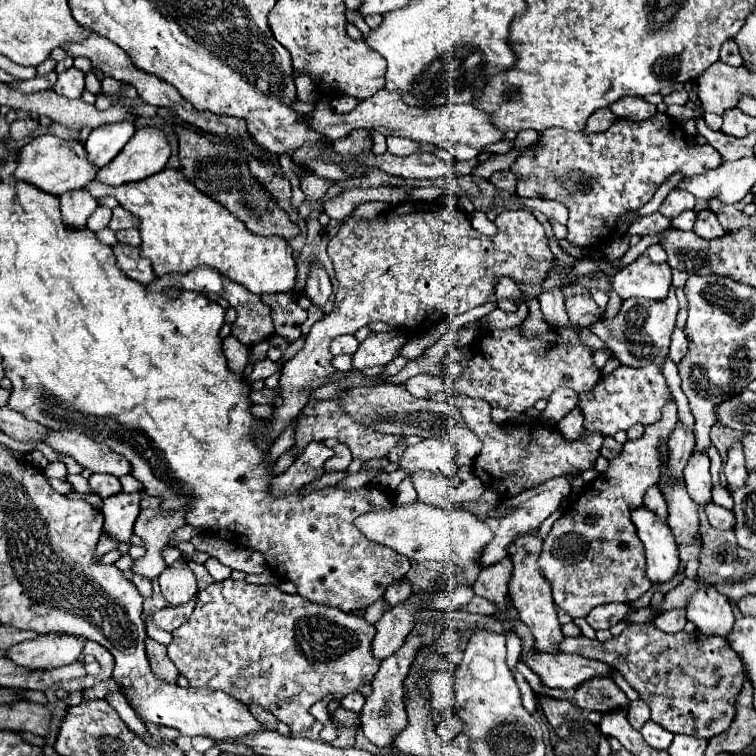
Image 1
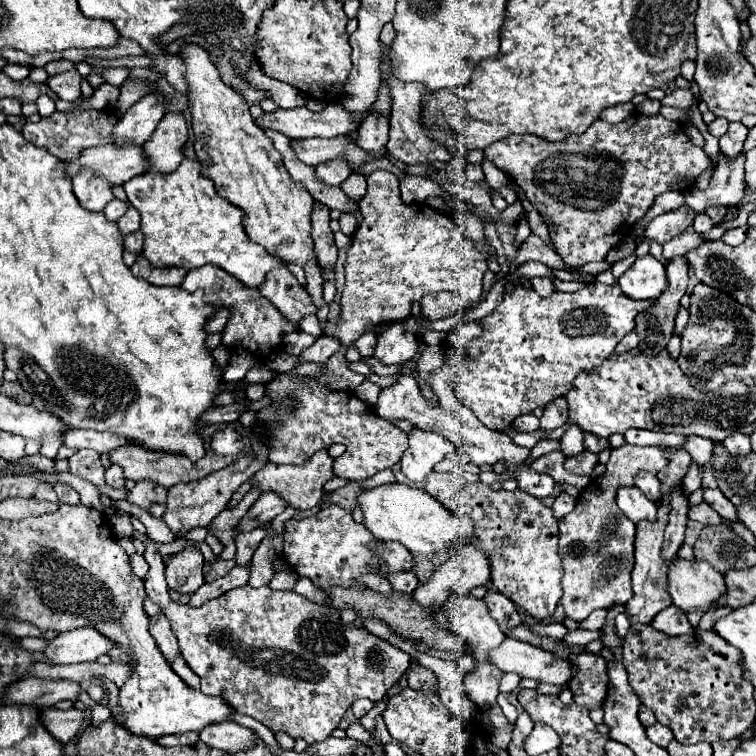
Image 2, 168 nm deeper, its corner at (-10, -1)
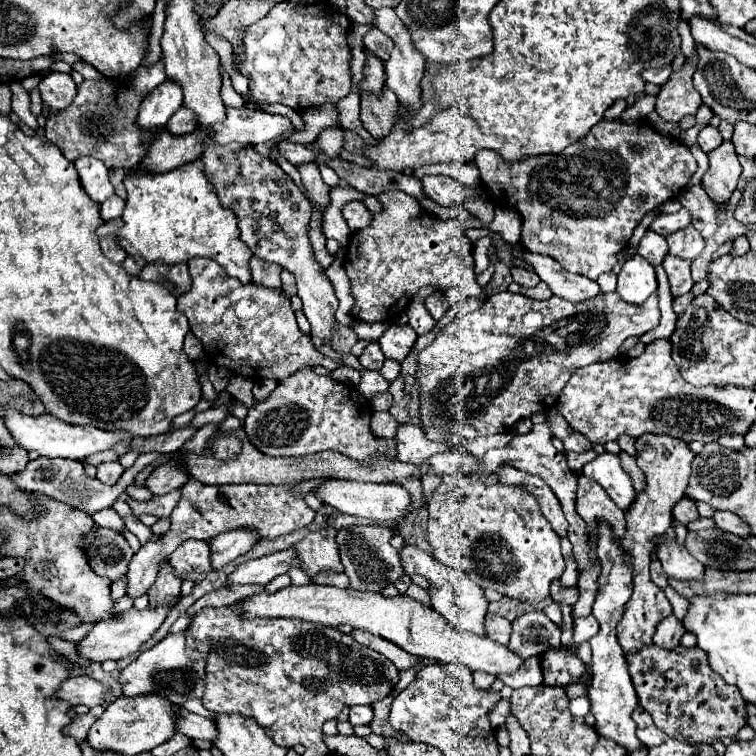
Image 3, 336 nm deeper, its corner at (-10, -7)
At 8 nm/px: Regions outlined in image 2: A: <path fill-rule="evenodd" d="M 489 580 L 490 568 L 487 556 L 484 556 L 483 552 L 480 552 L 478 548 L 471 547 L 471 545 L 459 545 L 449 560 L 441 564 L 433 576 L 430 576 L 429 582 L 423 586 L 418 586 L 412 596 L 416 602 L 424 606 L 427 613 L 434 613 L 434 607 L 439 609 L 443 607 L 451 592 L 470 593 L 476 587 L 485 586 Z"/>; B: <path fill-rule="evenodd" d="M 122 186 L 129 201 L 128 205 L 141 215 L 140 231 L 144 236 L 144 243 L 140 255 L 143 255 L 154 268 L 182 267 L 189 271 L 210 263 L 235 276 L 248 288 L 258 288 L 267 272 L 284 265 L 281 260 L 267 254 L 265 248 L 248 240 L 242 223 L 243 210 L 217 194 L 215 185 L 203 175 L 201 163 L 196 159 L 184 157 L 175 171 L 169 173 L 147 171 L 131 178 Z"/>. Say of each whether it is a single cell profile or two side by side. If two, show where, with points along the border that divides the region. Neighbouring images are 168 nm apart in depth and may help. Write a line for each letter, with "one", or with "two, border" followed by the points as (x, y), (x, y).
A: one
B: one

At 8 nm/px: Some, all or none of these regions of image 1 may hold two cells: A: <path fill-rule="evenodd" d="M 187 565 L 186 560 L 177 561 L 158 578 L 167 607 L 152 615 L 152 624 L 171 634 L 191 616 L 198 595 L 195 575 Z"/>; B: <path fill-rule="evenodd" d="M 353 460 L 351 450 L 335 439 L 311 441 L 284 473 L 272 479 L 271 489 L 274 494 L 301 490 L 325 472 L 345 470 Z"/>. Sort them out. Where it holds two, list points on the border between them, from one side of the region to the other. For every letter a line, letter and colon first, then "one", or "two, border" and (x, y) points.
A: two, border (195, 598), (183, 605), (167, 607)
B: two, border (321, 442), (333, 452), (324, 463), (323, 467), (326, 471)

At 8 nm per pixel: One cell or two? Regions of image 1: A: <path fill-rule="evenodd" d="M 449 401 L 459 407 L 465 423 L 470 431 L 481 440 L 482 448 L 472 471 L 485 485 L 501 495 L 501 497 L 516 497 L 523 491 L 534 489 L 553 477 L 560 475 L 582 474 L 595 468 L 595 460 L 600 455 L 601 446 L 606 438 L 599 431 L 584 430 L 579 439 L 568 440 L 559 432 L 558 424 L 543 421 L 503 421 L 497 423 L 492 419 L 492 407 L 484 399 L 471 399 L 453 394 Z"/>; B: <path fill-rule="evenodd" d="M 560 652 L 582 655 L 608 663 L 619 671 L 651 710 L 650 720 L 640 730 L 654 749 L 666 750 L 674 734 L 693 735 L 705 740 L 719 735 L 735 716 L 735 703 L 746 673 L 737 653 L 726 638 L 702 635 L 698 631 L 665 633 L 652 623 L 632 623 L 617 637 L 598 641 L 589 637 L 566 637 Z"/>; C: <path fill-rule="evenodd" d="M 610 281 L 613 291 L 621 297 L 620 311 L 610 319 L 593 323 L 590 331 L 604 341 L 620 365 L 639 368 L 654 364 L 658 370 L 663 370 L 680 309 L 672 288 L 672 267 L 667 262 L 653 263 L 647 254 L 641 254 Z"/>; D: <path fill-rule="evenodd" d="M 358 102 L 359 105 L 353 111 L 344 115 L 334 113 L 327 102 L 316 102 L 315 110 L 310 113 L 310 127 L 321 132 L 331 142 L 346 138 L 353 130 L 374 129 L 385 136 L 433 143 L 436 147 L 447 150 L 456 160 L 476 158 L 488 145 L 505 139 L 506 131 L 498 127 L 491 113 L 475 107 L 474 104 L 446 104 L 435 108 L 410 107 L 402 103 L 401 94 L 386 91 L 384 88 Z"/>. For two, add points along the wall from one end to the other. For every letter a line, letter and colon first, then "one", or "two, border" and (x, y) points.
A: one
B: two, border (650, 720), (658, 722), (664, 728), (674, 733)
C: two, border (672, 288), (661, 301), (642, 297), (630, 297), (622, 300)
D: one

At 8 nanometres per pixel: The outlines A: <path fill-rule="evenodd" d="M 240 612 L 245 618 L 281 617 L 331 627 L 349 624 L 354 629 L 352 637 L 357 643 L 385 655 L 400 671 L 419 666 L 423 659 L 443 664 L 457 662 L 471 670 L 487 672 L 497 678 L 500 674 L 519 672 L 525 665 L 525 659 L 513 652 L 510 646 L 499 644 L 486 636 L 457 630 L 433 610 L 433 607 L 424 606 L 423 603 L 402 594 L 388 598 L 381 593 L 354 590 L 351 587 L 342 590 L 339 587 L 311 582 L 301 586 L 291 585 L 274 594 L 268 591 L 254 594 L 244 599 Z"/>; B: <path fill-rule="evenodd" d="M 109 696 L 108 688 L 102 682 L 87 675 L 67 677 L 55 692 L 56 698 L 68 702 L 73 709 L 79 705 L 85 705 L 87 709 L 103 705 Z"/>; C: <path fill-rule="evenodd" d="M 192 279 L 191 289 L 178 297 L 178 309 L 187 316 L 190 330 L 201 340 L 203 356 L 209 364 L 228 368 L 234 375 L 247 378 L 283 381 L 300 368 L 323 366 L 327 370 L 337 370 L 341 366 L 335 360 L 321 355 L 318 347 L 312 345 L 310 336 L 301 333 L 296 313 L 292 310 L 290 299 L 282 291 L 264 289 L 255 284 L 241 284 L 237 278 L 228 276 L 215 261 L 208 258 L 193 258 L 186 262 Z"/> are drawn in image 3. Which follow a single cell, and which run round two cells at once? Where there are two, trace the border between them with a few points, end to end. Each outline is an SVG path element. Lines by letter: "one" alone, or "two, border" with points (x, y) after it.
A: two, border (354, 629), (362, 629), (389, 639), (406, 651), (421, 658)
B: one
C: one

